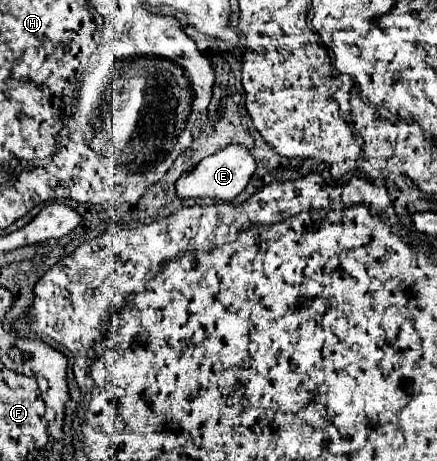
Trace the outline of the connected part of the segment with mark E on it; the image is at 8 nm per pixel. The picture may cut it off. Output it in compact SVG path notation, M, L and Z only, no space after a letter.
M235 143L235 145L221 149L215 155L205 157L199 165L195 165L193 171L183 173L179 181L175 183L175 191L177 191L177 197L181 199L211 197L211 199L221 199L221 201L233 201L247 187L255 169L257 169L257 163L255 163L253 153L247 147Z

